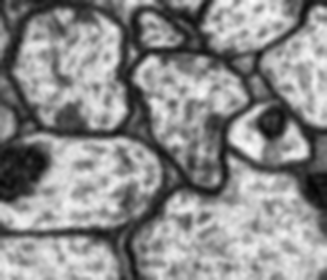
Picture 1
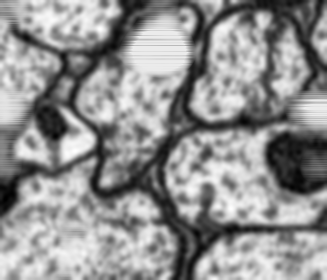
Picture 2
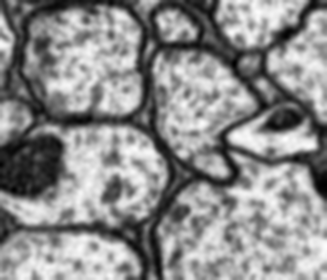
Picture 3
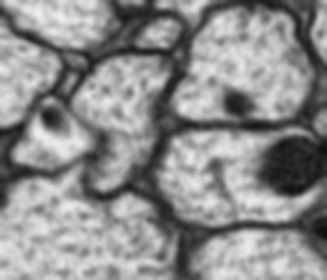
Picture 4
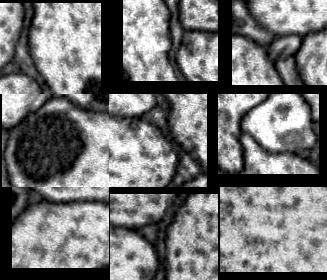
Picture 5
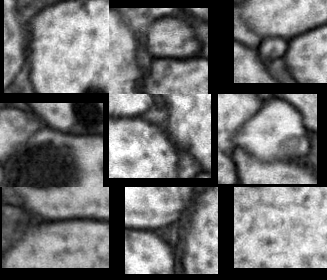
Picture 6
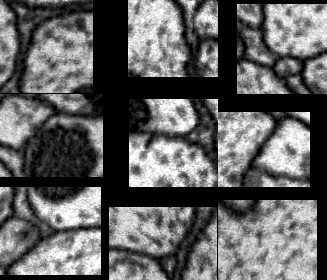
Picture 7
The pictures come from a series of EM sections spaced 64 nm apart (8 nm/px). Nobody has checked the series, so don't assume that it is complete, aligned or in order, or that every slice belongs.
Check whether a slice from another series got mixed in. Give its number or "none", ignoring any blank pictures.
none

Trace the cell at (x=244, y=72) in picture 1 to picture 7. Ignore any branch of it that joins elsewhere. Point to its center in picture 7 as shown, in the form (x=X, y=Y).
(x=287, y=66)

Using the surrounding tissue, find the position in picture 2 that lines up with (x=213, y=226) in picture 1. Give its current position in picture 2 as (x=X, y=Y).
(x=108, y=234)

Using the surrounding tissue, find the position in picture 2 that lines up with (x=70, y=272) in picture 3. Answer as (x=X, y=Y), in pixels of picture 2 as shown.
(x=263, y=273)

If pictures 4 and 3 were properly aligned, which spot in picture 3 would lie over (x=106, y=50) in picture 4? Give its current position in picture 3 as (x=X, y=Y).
(x=224, y=47)

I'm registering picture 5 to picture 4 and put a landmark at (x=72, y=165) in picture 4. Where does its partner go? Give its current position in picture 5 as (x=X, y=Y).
(x=253, y=144)

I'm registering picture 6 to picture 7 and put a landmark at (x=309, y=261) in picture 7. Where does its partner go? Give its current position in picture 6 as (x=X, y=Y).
(x=324, y=235)

